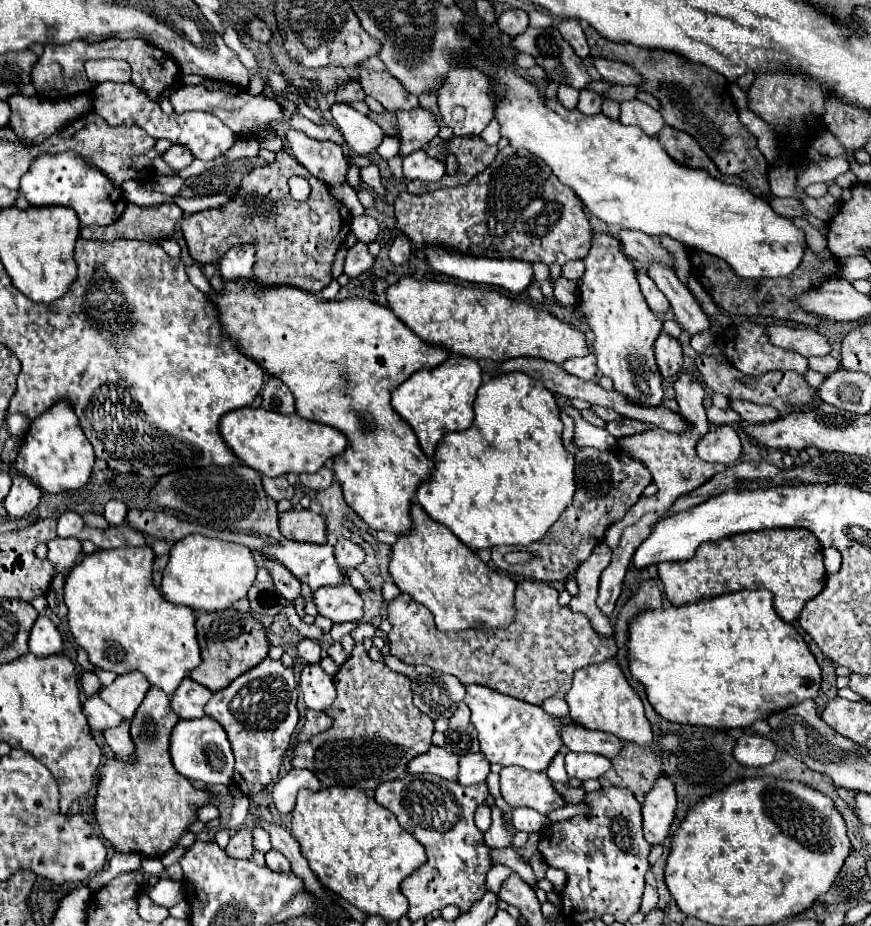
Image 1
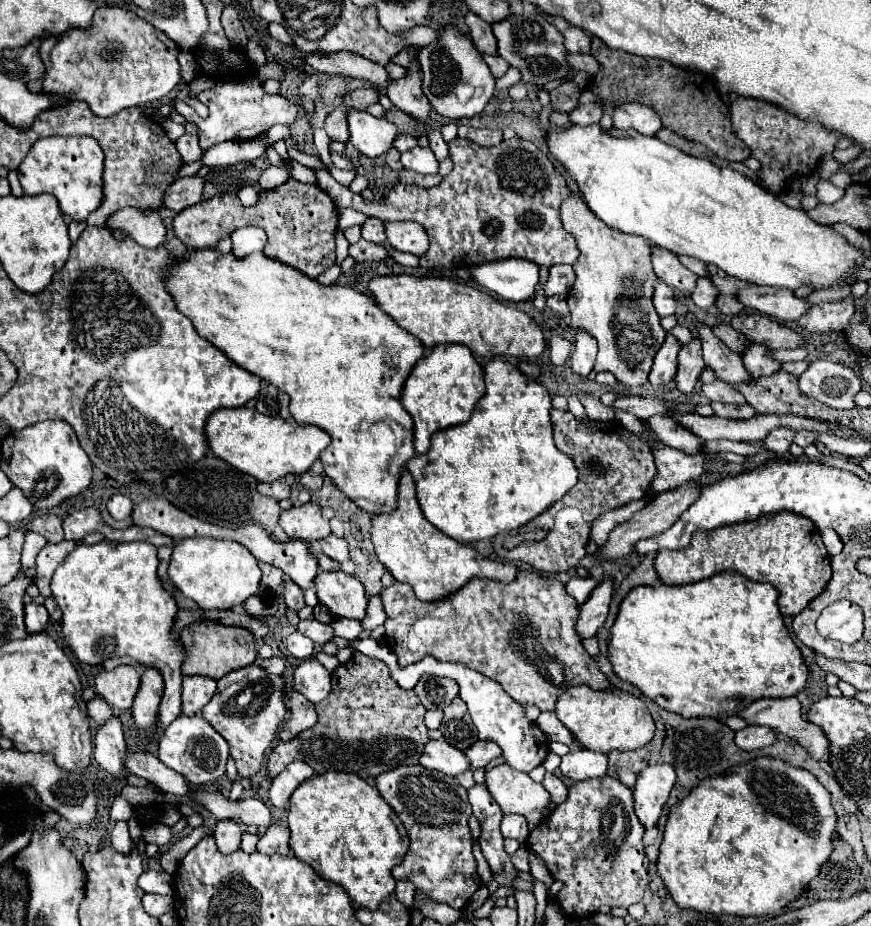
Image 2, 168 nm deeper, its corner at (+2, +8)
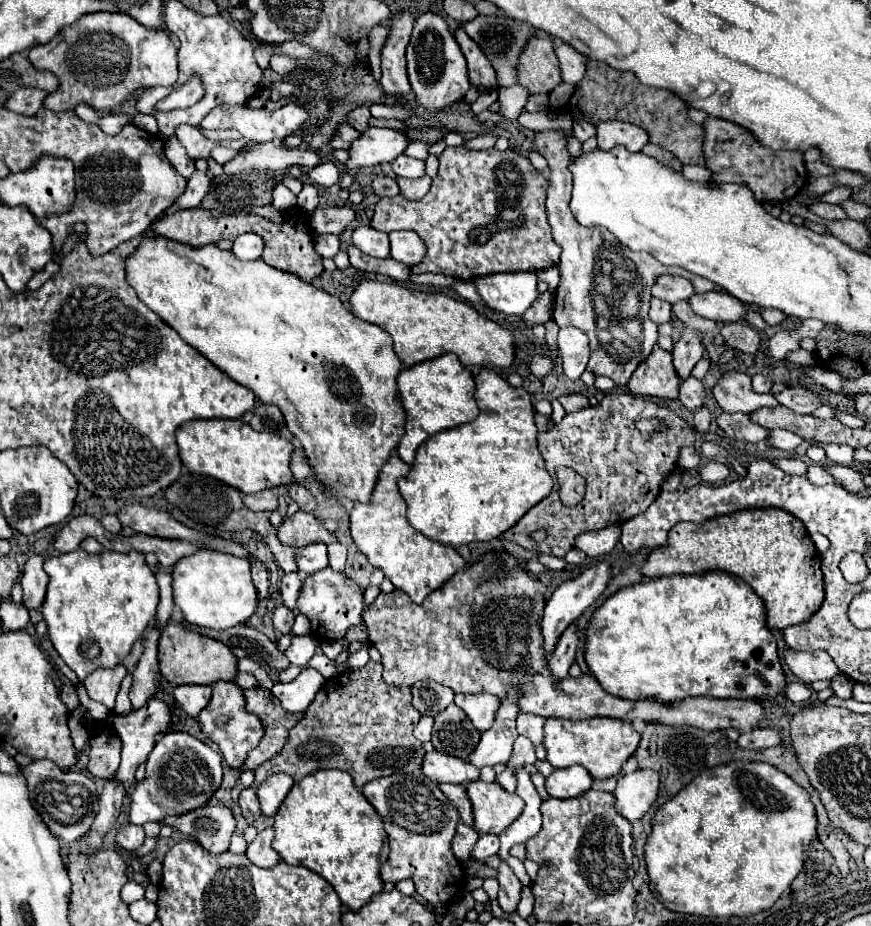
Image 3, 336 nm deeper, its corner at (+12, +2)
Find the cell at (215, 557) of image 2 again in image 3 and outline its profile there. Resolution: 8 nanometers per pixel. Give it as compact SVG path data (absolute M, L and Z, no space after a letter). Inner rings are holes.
M200 550L186 556L172 568L174 604L182 610L184 622L210 630L226 630L244 624L258 608L256 586L250 578L250 560L218 550Z

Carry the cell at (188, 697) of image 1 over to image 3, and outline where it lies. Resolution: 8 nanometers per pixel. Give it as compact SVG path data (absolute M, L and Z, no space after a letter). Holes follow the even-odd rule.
M176 686L174 698L188 716L198 716L200 710L210 702L212 686Z

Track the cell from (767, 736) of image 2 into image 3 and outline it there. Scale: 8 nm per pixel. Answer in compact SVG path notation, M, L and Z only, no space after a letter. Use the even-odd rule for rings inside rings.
M758 726L750 732L744 732L738 738L740 748L748 748L748 750L762 750L762 748L770 748L770 746L778 746L780 740L780 732L774 726Z

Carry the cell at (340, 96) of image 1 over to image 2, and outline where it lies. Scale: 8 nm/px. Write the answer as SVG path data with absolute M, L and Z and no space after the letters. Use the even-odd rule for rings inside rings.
M356 88L344 96L346 108L356 108L356 110L366 110L376 100L378 92L374 88Z

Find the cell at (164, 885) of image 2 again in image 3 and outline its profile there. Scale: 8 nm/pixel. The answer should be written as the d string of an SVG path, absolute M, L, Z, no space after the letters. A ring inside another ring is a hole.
M128 880L128 882L124 884L124 888L120 890L120 898L122 898L126 904L132 904L132 902L144 898L144 886L138 884L138 882L134 882L134 880Z

